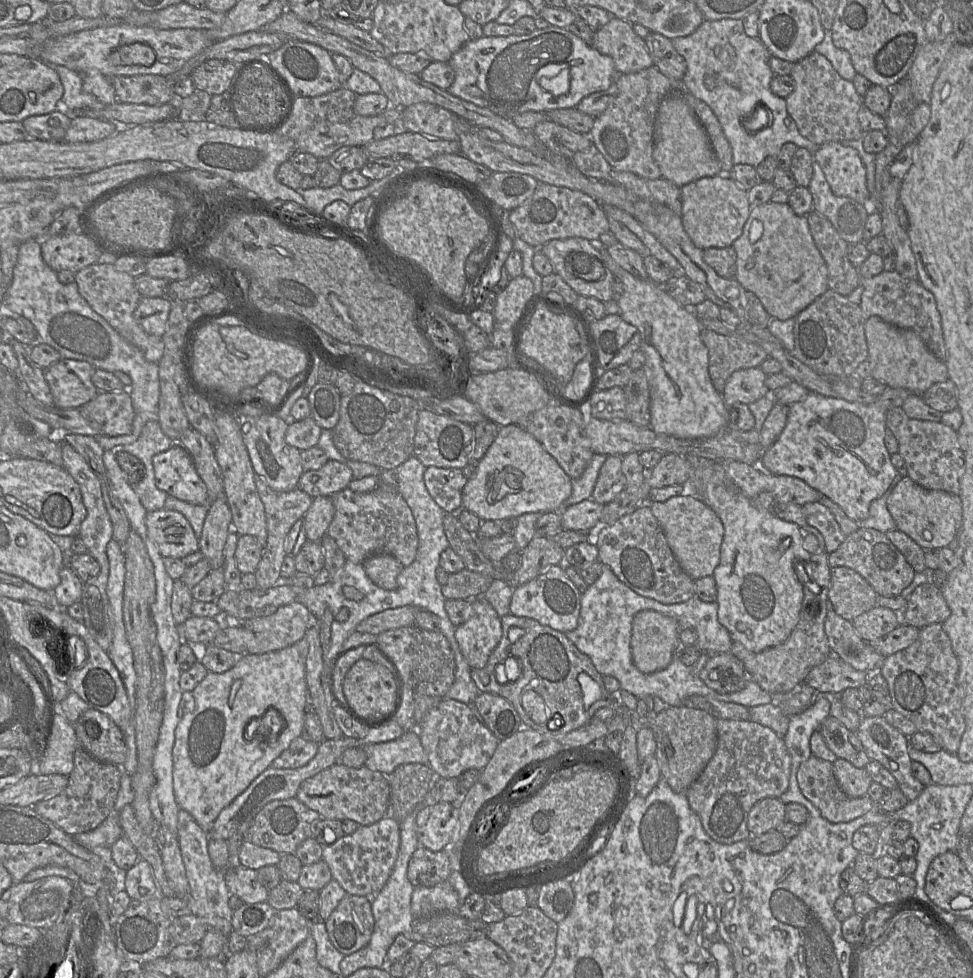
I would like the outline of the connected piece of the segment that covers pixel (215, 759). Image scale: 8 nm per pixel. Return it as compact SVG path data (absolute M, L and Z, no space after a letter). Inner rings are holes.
M304 636L298 642L281 650L263 654L243 654L237 664L230 670L224 673L208 672L194 690L183 692L181 699L182 715L175 731L175 745L173 749L173 788L179 807L188 812L203 829L209 829L219 813L238 795L244 792L257 776L271 767L272 762L289 747L295 738L301 735L305 714L307 707L309 707L305 669L307 652L308 644Z

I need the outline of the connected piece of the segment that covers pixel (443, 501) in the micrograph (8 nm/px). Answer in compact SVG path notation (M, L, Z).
M430 466L424 472L429 494L446 513L451 513L462 505L462 490L467 480L458 468Z

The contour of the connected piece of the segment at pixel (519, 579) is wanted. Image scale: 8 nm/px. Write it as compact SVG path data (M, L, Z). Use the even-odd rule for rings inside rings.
M534 537L521 551L521 563L510 574L510 585L518 587L536 578L552 565L563 565L564 551L546 537Z

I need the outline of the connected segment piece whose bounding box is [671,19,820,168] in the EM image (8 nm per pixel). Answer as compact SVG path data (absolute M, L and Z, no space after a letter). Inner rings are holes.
M704 20L691 35L671 40L673 47L687 63L687 71L682 80L683 88L705 102L714 112L731 145L733 164L749 164L756 168L766 157L777 157L781 147L789 142L806 148L812 155L819 149L820 145L800 134L795 121L787 111L786 100L771 91L771 81L775 76L769 66L772 55L759 38L751 38L745 33L742 20ZM758 108L768 111L768 125L751 132L749 131L750 124L759 119Z

